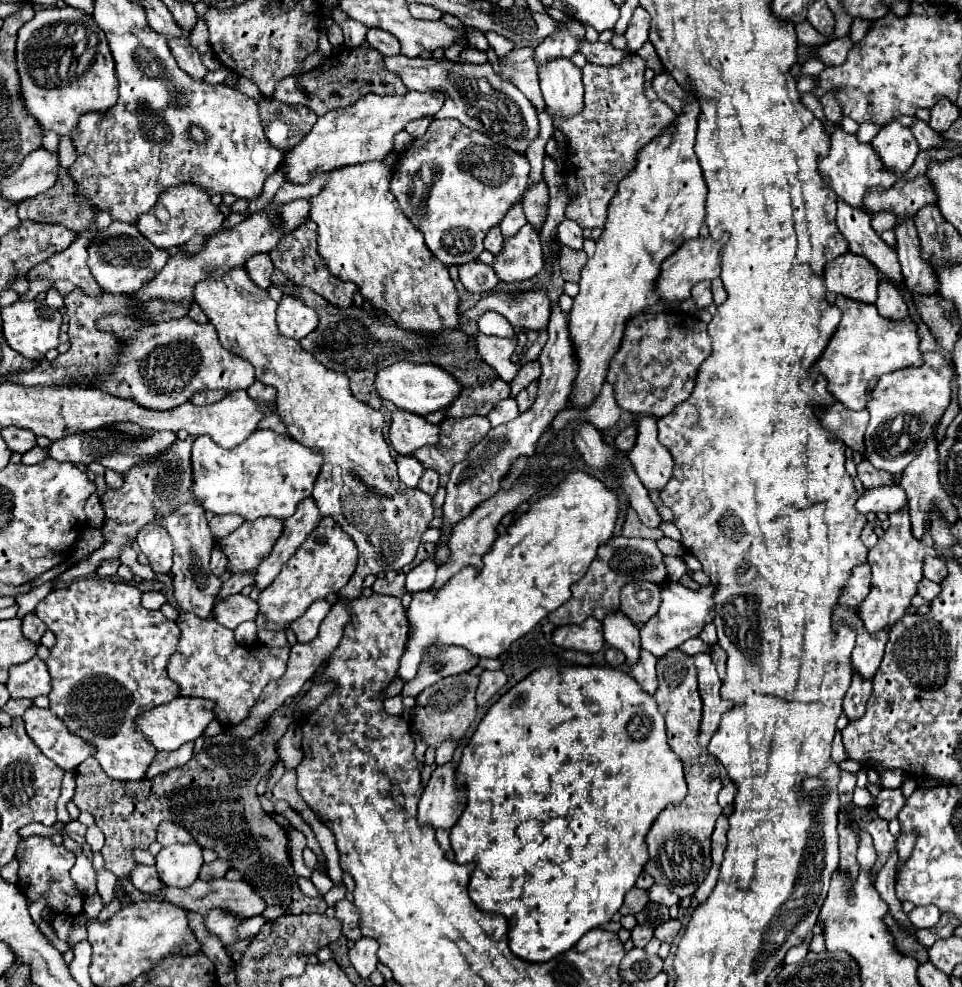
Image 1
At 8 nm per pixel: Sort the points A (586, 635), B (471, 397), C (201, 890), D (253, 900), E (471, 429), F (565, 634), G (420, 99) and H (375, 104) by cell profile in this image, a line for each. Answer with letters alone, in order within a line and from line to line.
A F
B
C D
E
G H

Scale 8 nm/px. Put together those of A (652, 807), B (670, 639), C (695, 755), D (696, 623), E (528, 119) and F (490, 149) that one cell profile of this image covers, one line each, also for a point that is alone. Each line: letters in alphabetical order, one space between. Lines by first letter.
A
B D
C
E
F

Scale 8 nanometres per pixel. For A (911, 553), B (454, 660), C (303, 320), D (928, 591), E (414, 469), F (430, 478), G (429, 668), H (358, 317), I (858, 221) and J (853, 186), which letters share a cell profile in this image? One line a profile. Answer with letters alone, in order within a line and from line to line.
A
B G
C
D
E
F
H
I
J

